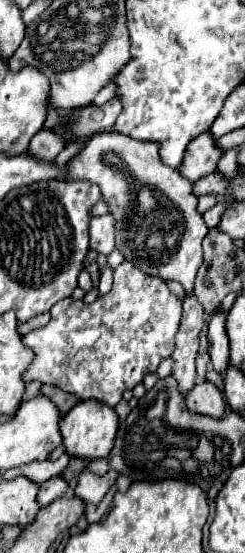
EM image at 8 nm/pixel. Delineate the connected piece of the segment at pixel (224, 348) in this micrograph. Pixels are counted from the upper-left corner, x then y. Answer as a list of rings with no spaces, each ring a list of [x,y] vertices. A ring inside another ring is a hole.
[[[213,312],[209,318],[209,356],[215,372],[225,374],[229,366],[229,340],[225,334],[225,314]]]

